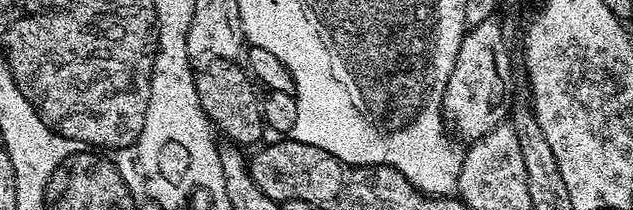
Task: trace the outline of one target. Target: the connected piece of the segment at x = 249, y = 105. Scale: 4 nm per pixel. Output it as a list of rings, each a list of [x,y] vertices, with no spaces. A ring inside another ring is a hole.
[[[237,61],[208,62],[197,71],[194,83],[196,84],[196,96],[200,100],[200,108],[204,108],[206,118],[211,127],[219,135],[226,137],[227,143],[239,148],[254,148],[263,141],[264,123],[260,94],[254,91],[255,83],[251,75]]]

